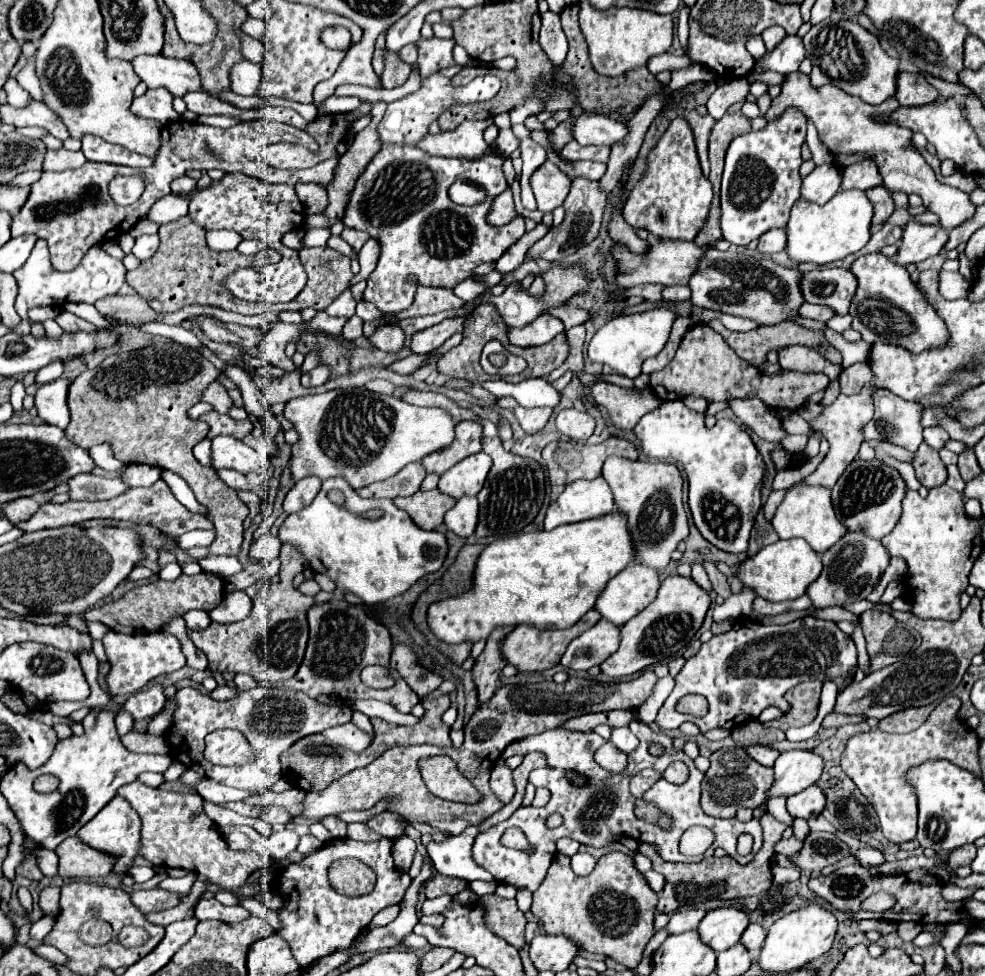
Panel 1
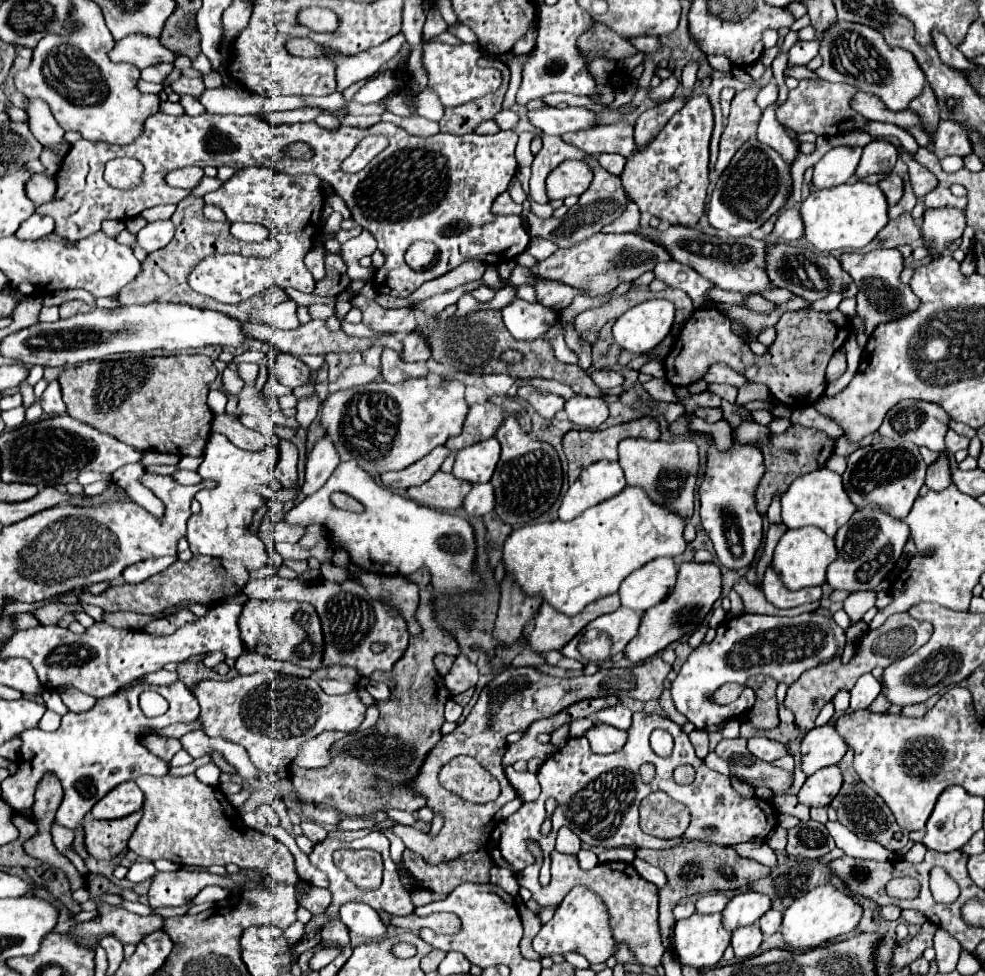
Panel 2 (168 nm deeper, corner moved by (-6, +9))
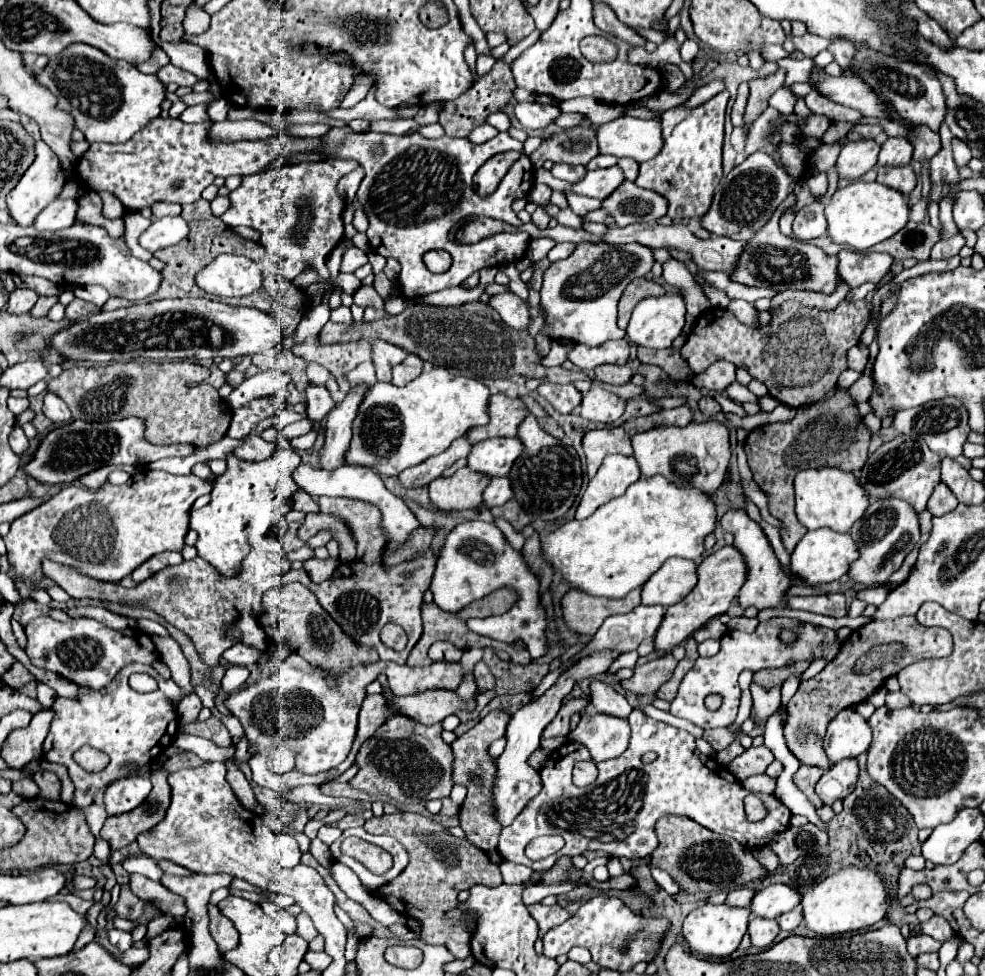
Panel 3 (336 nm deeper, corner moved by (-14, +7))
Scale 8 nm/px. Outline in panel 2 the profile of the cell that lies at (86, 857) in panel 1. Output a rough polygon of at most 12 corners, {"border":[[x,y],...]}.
{"border":[[142,811],[114,821],[84,817],[84,847],[94,859],[128,849]]}

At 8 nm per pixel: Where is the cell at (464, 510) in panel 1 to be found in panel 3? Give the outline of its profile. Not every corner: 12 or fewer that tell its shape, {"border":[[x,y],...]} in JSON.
{"border":[[492,477],[486,507],[504,505],[514,493],[510,477]]}

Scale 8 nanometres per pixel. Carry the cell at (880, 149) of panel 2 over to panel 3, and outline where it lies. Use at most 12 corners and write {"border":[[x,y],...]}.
{"border":[[888,137],[878,165],[908,165],[912,143],[906,137]]}

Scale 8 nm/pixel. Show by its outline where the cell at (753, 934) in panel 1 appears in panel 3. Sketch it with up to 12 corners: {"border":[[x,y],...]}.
{"border":[[802,907],[778,917],[784,931],[794,931],[802,921]]}

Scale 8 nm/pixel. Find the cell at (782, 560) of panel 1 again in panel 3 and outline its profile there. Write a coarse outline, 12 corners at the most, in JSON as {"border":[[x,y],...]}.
{"border":[[808,531],[792,573],[808,585],[838,581],[860,551],[848,533]]}

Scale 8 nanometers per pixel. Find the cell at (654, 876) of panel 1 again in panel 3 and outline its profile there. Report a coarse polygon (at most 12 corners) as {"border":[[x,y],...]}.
{"border":[[652,867],[652,879],[670,895],[682,887],[666,871]]}

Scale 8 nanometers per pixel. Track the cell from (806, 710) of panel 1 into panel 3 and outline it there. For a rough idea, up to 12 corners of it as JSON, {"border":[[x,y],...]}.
{"border":[[870,621],[802,681],[784,737],[802,765],[830,769],[828,723],[900,669],[952,653],[942,627]]}

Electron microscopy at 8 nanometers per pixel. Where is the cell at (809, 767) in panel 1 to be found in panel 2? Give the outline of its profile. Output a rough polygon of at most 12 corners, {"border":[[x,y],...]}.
{"border":[[834,725],[814,727],[800,743],[806,777],[846,753]]}

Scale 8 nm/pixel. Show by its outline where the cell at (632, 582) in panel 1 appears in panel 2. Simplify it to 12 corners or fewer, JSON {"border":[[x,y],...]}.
{"border":[[658,557],[620,585],[622,607],[646,611],[676,583],[676,565]]}

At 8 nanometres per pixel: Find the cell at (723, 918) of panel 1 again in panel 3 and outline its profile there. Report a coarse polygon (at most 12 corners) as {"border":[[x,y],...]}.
{"border":[[768,885],[754,895],[754,917],[776,919],[800,905],[788,885]]}

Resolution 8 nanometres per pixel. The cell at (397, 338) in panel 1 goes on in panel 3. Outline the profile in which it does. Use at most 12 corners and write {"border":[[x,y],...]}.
{"border":[[362,285],[354,293],[354,303],[374,307],[378,317],[386,317],[384,301],[374,287]]}

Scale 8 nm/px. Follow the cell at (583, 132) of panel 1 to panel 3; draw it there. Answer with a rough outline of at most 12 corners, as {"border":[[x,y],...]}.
{"border":[[538,101],[514,105],[524,129],[542,129],[560,115],[556,105]]}

